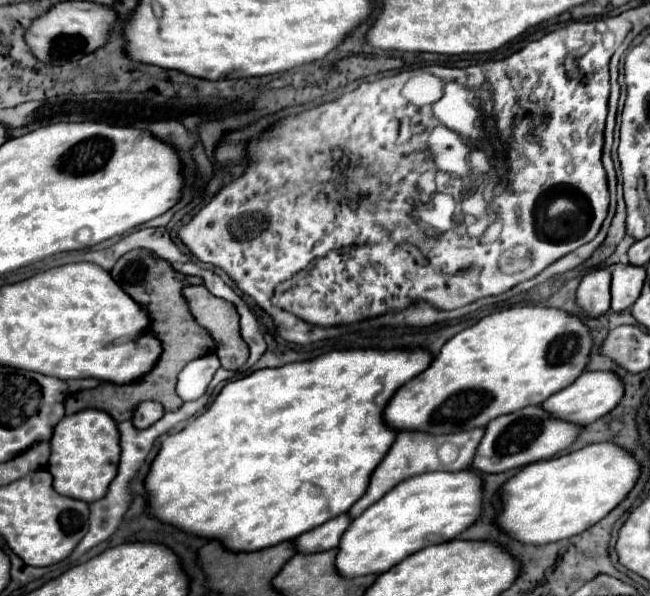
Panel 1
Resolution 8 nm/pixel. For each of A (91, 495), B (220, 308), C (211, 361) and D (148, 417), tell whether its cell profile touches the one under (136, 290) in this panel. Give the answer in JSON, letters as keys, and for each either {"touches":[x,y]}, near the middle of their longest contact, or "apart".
{"A":{"touches":[98,410]},"B":{"touches":[194,316]},"C":{"touches":[182,369]},"D":{"touches":[148,400]}}

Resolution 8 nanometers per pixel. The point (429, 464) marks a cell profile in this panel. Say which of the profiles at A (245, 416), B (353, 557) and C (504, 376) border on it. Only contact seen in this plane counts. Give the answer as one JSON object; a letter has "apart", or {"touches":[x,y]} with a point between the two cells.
{"A":{"touches":[372,473]},"B":{"touches":[409,478]},"C":{"touches":[440,433]}}

